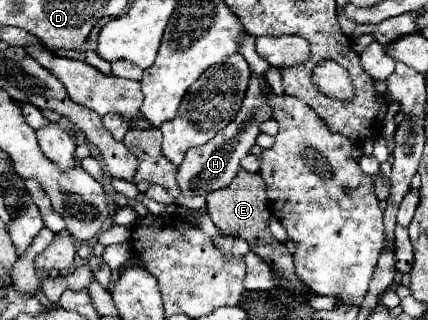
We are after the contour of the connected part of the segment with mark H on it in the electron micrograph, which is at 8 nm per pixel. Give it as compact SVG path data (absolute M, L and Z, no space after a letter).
M252 72L242 108L238 110L236 118L224 130L220 130L210 142L190 148L186 152L186 158L178 170L178 186L182 190L182 196L204 196L210 190L228 186L234 180L234 176L240 170L240 160L250 154L252 146L256 146L256 138L262 134L260 126L272 118L272 106L268 104L268 94L262 94L262 90L264 90L264 76Z

